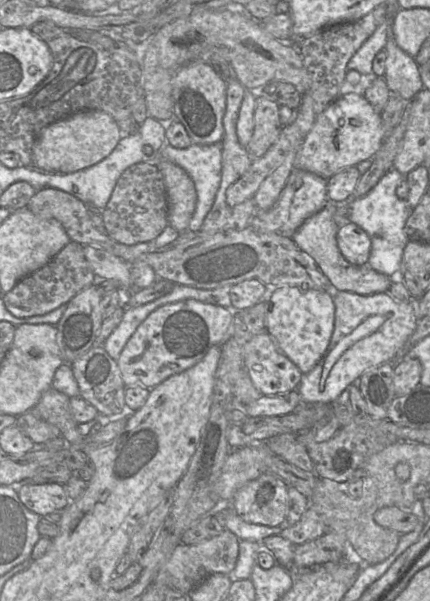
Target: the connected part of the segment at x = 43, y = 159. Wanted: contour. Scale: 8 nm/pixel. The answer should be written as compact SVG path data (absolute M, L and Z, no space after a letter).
M100 110L75 113L45 127L36 139L33 166L48 173L72 173L108 157L121 140L121 130L111 115Z

